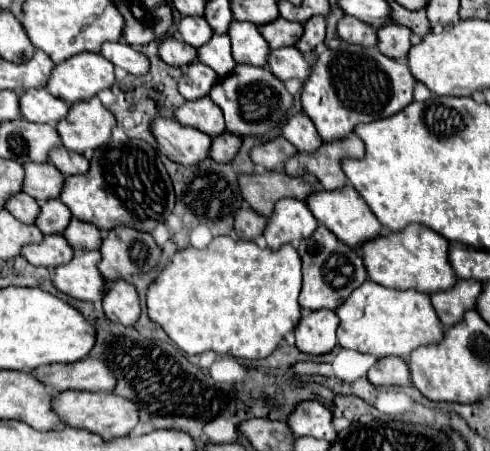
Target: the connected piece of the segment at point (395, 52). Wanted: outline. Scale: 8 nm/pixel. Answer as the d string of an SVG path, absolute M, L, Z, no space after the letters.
M387 22L377 28L377 48L395 60L405 60L411 48L411 30L407 26Z

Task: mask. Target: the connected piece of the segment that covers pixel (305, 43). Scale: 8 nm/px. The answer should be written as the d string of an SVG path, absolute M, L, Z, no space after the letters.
M313 16L303 24L305 32L303 36L297 40L297 48L301 52L313 52L317 44L321 44L325 40L325 20L321 16Z

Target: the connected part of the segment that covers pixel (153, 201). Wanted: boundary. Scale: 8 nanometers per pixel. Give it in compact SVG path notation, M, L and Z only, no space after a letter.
M137 138L121 144L109 142L97 148L85 174L65 176L59 198L75 218L95 224L99 230L129 226L139 232L151 232L167 220L175 206L173 184L159 154L151 144Z

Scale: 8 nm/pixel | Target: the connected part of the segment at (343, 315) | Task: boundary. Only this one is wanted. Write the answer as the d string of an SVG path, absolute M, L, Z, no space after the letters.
M365 280L351 296L335 310L341 324L337 330L337 342L343 348L373 354L375 358L399 356L407 358L419 344L433 344L443 338L443 326L431 308L429 296L417 290L383 288L371 280Z

